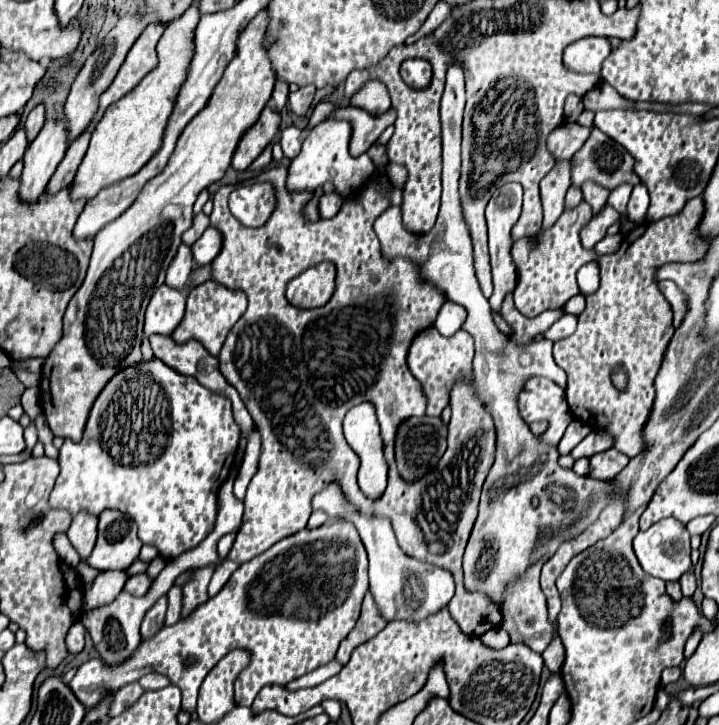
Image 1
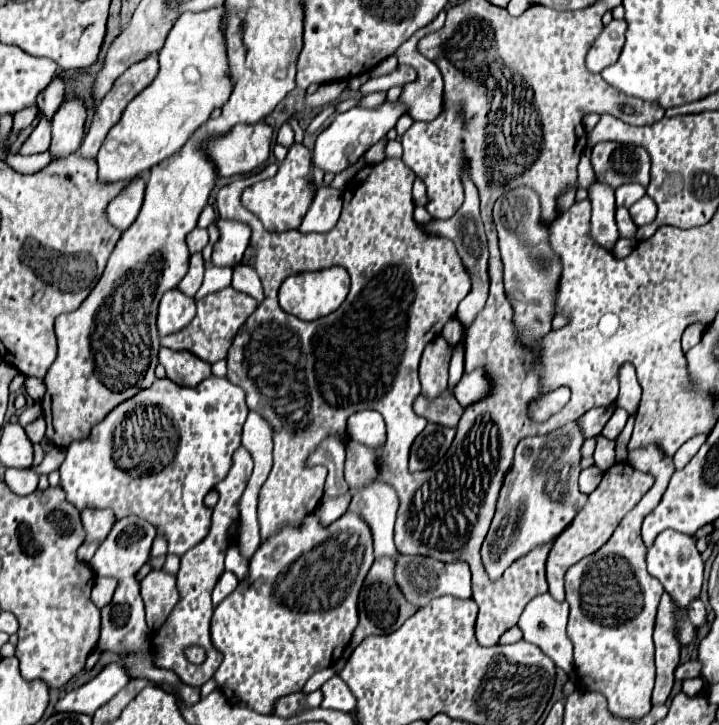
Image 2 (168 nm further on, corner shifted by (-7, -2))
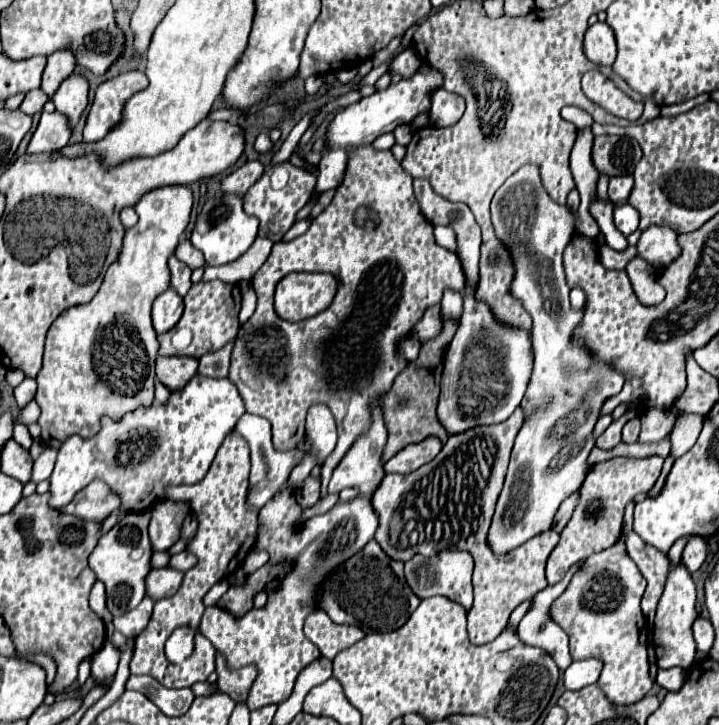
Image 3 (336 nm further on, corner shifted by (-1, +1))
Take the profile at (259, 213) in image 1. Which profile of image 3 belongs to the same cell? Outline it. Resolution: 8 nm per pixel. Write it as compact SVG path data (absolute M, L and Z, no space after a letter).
M289 161L277 164L268 169L268 172L244 194L244 212L250 216L256 216L260 220L260 236L270 238L272 242L280 242L282 236L290 230L294 224L294 218L300 208L306 206L314 192L316 176L308 174Z

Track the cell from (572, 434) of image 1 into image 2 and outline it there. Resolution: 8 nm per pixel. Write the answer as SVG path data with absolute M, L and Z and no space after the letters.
M596 435L594 437L596 439L596 453L594 453L594 461L596 461L596 465L612 465L612 463L616 463L614 461L614 441L610 441L610 439L606 439L604 435Z

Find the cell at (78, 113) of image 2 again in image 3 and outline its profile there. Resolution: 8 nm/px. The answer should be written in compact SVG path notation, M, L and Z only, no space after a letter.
M70 74L52 96L52 102L58 112L76 124L88 106L88 80L82 74Z

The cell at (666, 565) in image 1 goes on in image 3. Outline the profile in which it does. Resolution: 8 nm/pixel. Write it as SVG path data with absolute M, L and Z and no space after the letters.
M678 564L674 568L670 568L666 586L664 586L664 594L658 602L658 610L656 610L656 622L654 622L654 648L656 648L656 664L662 670L668 668L682 668L682 670L690 670L696 658L696 642L692 638L692 624L698 618L696 612L696 588L694 582L688 574L688 570Z

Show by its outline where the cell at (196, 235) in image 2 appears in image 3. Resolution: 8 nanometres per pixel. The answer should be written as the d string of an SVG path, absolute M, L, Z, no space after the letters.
M186 238L180 240L180 244L178 244L178 248L176 248L176 258L182 260L190 270L196 270L196 268L202 268L202 266L204 266L204 256L202 256L202 252L198 252L198 250L190 244L190 240L186 240Z

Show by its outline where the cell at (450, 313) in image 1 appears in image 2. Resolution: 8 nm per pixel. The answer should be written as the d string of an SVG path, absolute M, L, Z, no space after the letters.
M454 317L454 319L450 319L446 325L444 325L444 329L442 329L442 337L444 339L448 339L448 343L452 341L452 343L458 343L460 339L462 339L462 323Z

